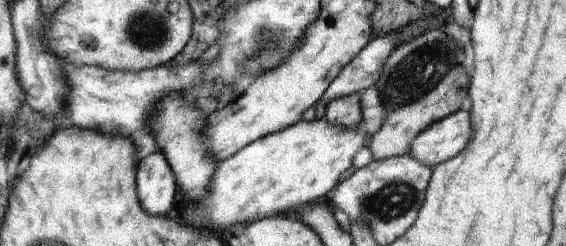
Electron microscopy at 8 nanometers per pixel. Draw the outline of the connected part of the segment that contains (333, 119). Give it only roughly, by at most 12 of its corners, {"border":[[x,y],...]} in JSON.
{"border":[[360,92],[335,98],[326,106],[333,126],[361,126]]}

